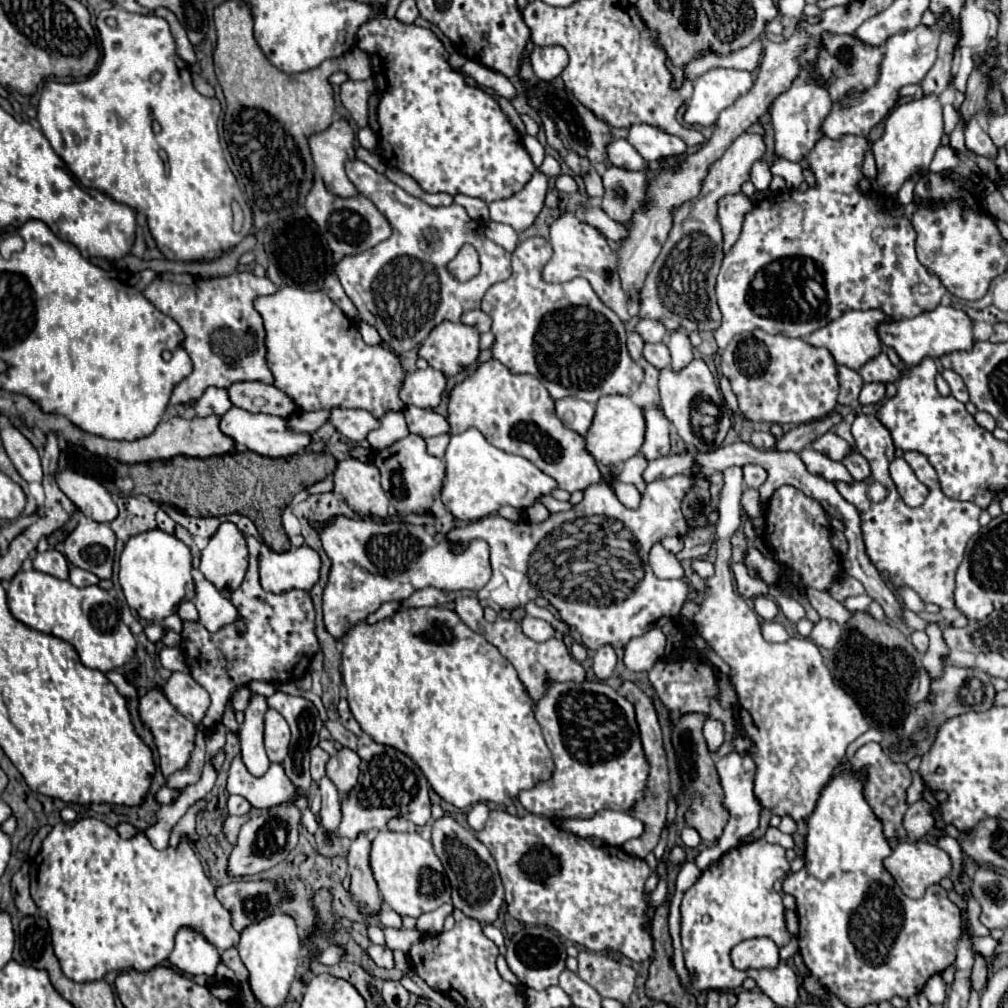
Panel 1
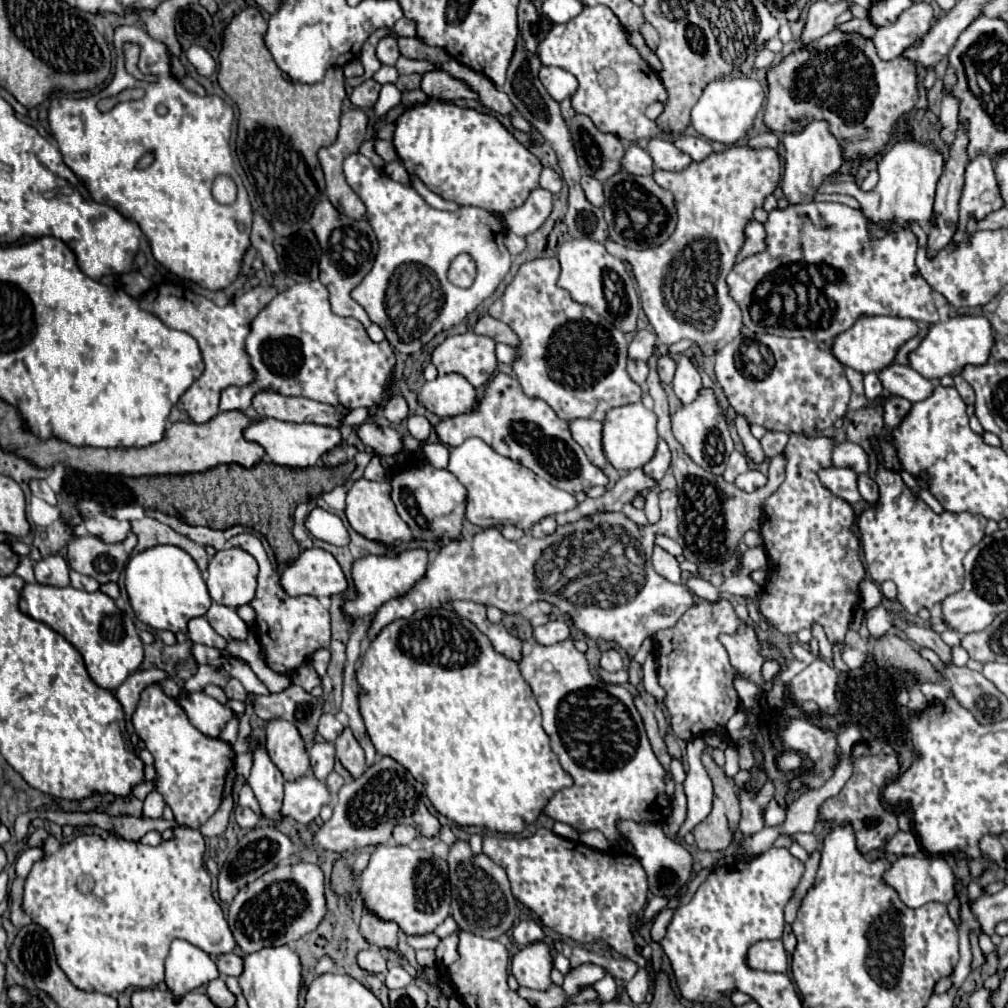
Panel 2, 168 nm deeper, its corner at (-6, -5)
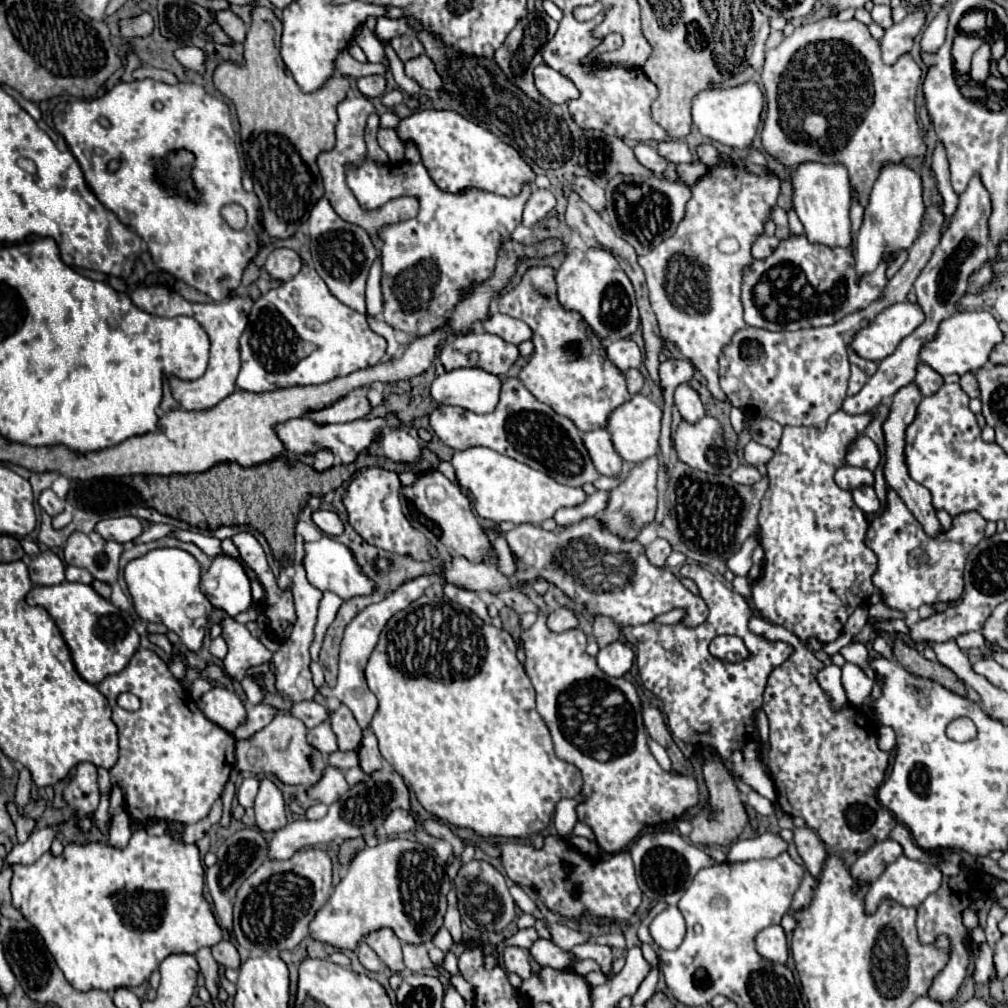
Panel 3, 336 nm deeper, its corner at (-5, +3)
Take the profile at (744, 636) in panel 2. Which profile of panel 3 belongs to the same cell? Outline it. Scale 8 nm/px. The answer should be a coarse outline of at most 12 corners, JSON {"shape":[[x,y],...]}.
{"shape":[[714,637],[710,653],[716,659],[738,663],[748,657],[742,639]]}

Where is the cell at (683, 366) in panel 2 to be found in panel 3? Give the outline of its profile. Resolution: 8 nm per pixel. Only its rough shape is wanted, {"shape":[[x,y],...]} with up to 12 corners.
{"shape":[[680,385],[674,393],[686,423],[704,417],[704,407],[698,393],[690,385]]}

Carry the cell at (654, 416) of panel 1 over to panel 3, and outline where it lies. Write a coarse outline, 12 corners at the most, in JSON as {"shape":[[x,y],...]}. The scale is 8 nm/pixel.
{"shape":[[658,459],[636,465],[610,489],[598,517],[634,541],[654,521]]}

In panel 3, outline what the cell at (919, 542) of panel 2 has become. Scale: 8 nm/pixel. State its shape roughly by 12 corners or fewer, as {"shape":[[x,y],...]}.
{"shape":[[896,491],[866,533],[890,609],[956,601],[978,513],[930,539]]}

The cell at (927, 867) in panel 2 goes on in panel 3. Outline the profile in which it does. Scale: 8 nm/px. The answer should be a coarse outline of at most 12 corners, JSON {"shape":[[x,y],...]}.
{"shape":[[900,855],[870,885],[864,909],[892,899],[918,907],[938,891],[932,863]]}

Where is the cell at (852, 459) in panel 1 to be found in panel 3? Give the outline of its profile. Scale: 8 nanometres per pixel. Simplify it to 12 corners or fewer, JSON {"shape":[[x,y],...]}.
{"shape":[[872,487],[852,491],[864,513],[878,513],[880,501]]}

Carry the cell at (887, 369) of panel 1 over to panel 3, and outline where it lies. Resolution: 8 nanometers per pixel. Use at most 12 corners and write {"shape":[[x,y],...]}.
{"shape":[[918,365],[914,383],[934,395],[944,379],[930,365]]}

